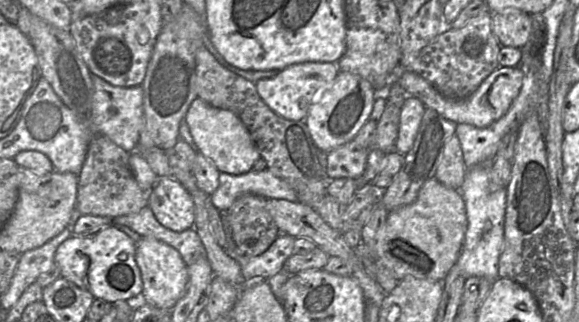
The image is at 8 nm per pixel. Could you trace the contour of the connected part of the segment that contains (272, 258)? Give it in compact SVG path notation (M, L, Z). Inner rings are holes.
M228 232L225 251L238 262L245 280L253 277L268 279L283 269L284 263L292 255L295 237L281 233L268 250L257 257L243 257L237 253L237 248Z

